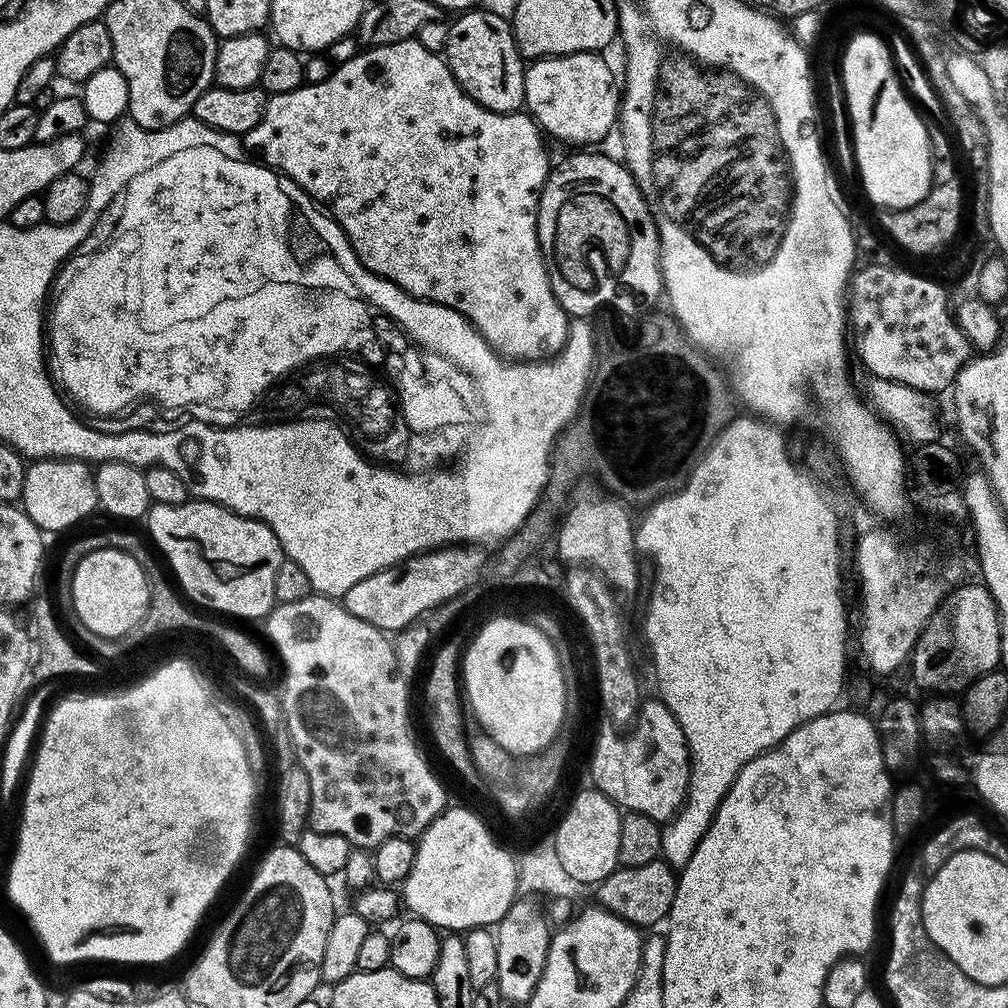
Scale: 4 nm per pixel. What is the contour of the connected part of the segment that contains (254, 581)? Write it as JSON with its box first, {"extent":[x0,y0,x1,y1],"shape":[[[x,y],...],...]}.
{"extent":[147,498,286,620],"shape":[[[190,498],[182,506],[153,504],[147,524],[155,551],[166,564],[168,559],[167,567],[170,572],[172,567],[171,575],[174,580],[176,575],[175,583],[182,592],[184,587],[183,595],[189,601],[197,600],[216,612],[225,612],[225,617],[241,616],[244,620],[267,617],[276,607],[274,577],[286,557],[274,530],[261,520],[240,516],[209,500]]]}

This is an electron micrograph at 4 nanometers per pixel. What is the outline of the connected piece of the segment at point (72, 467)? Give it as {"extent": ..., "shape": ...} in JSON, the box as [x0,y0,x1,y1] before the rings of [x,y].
{"extent":[19,460,97,533],"shape":[[[33,460],[25,467],[24,485],[19,503],[32,521],[40,527],[41,533],[64,532],[84,520],[92,511],[97,511],[96,482],[94,472],[83,460]]]}

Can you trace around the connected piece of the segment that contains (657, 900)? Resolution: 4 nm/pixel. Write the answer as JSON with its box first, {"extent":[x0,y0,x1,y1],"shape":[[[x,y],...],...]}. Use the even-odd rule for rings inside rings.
{"extent":[595,858,677,930],"shape":[[[663,858],[646,862],[646,866],[630,866],[629,868],[618,866],[601,884],[595,885],[595,903],[599,907],[606,909],[610,914],[614,914],[626,922],[635,924],[641,930],[647,930],[651,924],[656,924],[659,920],[660,923],[667,921],[668,911],[672,909],[672,903],[674,902],[677,879],[677,873],[674,871],[672,865]]]}

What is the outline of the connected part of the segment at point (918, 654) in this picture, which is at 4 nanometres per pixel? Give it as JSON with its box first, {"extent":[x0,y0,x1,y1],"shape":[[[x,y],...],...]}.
{"extent":[910,582,1002,694],"shape":[[[980,582],[961,583],[945,596],[922,630],[910,657],[912,680],[924,694],[963,693],[978,678],[1000,668],[1002,638],[994,598]]]}

